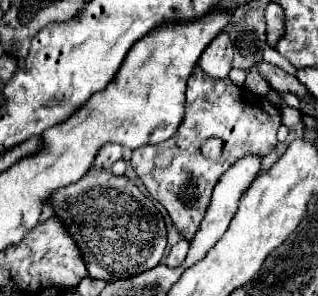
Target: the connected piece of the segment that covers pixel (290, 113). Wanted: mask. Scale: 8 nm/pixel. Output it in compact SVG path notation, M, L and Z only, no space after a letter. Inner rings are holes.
M282 106L280 109L281 122L290 128L302 120L300 112L289 106Z

